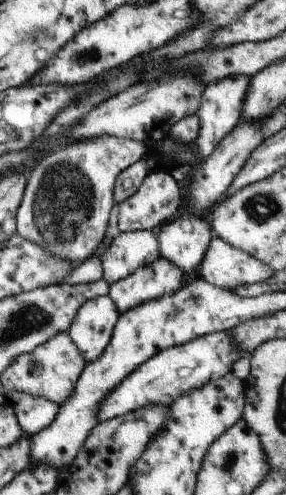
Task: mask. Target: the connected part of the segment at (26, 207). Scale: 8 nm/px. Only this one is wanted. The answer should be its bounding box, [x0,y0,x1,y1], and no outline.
[16,135,147,266]

